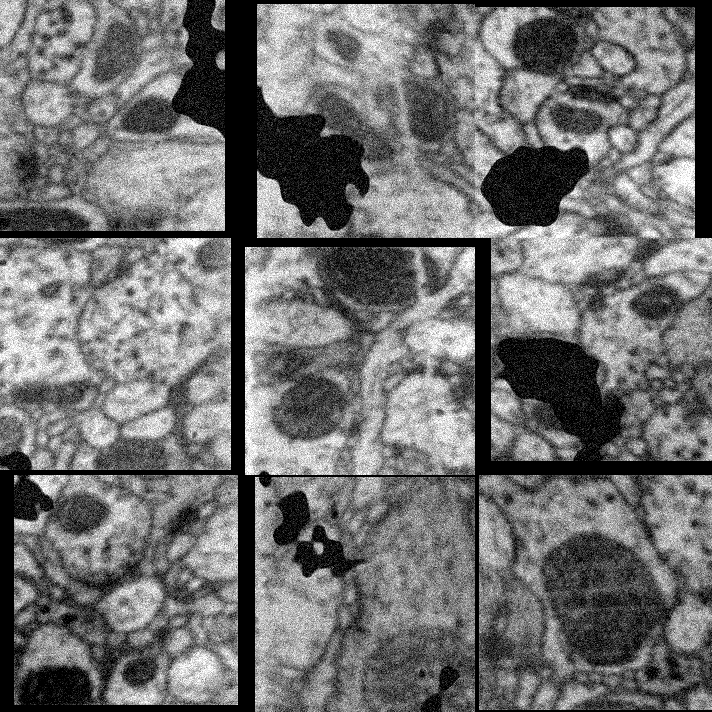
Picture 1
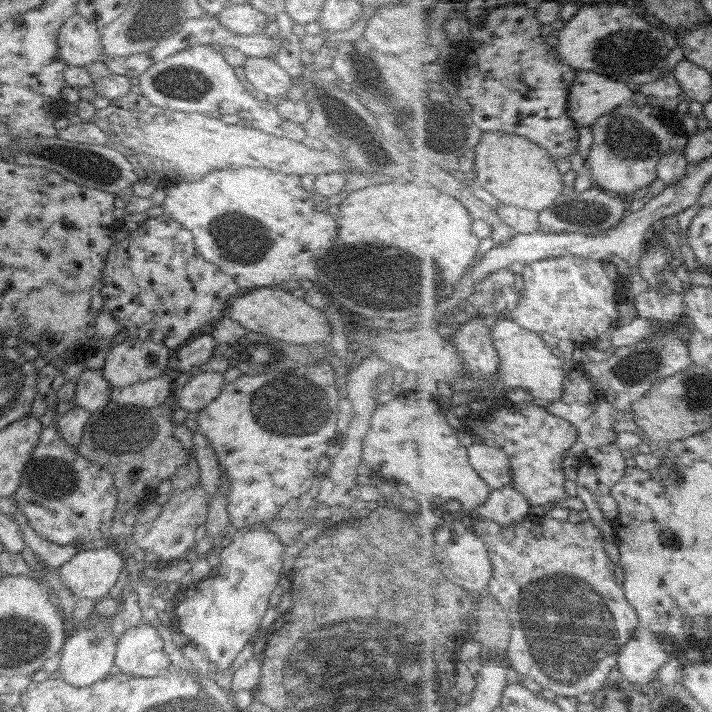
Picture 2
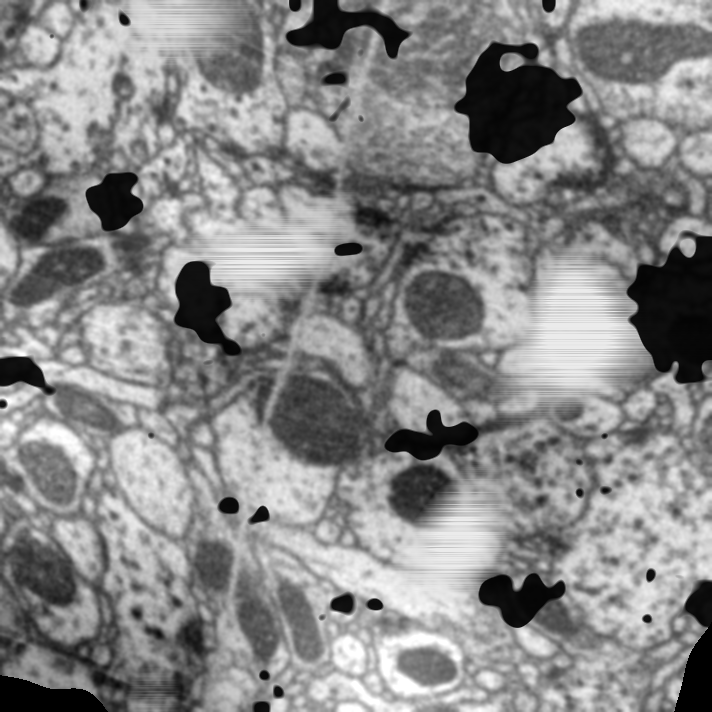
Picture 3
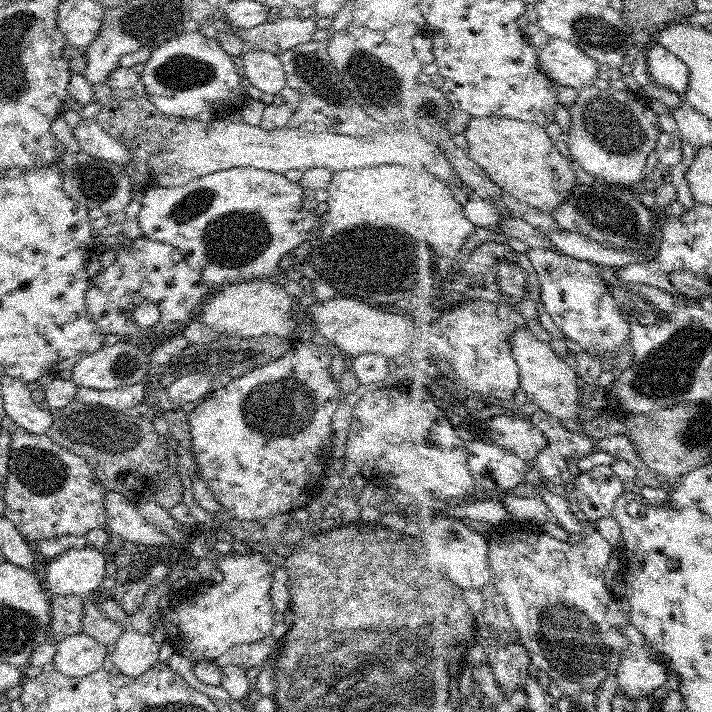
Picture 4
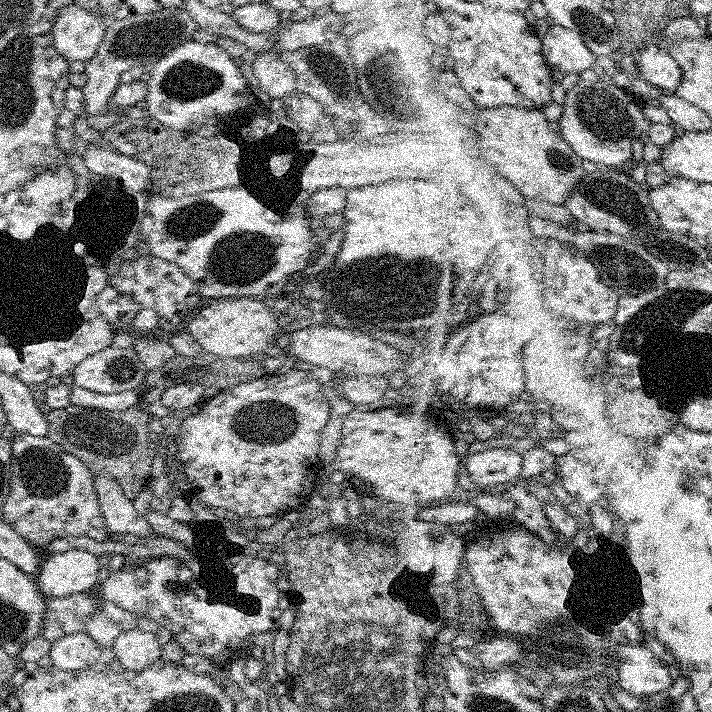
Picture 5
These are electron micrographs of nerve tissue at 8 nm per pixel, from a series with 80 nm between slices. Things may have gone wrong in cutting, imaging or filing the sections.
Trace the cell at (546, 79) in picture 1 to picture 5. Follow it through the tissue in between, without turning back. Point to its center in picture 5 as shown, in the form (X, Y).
(562, 47)

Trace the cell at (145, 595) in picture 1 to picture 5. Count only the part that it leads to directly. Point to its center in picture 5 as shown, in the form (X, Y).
(66, 573)

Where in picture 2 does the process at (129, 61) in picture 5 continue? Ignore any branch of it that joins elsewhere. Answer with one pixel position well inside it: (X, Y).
(158, 13)

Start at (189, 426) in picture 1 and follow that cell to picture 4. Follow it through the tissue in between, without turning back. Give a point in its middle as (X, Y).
(188, 388)

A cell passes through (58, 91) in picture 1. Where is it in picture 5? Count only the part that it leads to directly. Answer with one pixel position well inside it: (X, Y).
(77, 34)

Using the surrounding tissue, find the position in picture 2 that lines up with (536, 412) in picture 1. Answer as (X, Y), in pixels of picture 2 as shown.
(517, 472)

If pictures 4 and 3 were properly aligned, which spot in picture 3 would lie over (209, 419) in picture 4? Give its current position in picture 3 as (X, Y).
(513, 326)

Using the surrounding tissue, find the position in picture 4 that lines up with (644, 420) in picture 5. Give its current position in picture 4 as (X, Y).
(668, 463)

